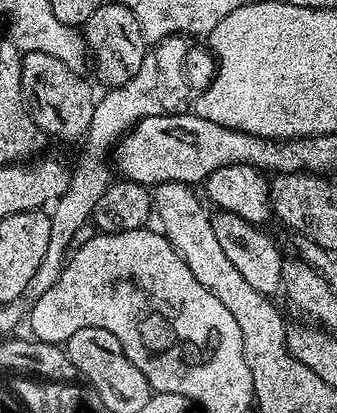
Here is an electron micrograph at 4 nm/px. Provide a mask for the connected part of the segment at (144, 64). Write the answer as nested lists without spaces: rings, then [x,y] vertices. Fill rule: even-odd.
[[[169,35],[162,38],[160,42],[153,44],[153,47],[146,53],[144,61],[141,62],[140,70],[132,77],[131,81],[126,82],[122,86],[113,87],[107,90],[103,98],[102,96],[95,102],[92,121],[90,121],[89,129],[84,138],[86,149],[81,155],[78,165],[74,165],[71,170],[69,189],[65,191],[61,198],[55,200],[50,211],[50,229],[47,252],[44,253],[44,258],[40,263],[40,267],[36,269],[35,276],[29,282],[27,294],[31,298],[38,298],[48,291],[56,283],[59,275],[62,273],[62,264],[67,258],[67,251],[73,244],[72,239],[76,233],[83,227],[84,223],[88,223],[94,214],[96,202],[100,201],[100,197],[104,195],[110,187],[113,180],[113,172],[106,161],[106,153],[117,144],[118,140],[134,127],[140,120],[148,116],[160,116],[175,114],[181,112],[192,95],[192,90],[185,77],[185,57],[190,48],[189,42],[185,36]]]

